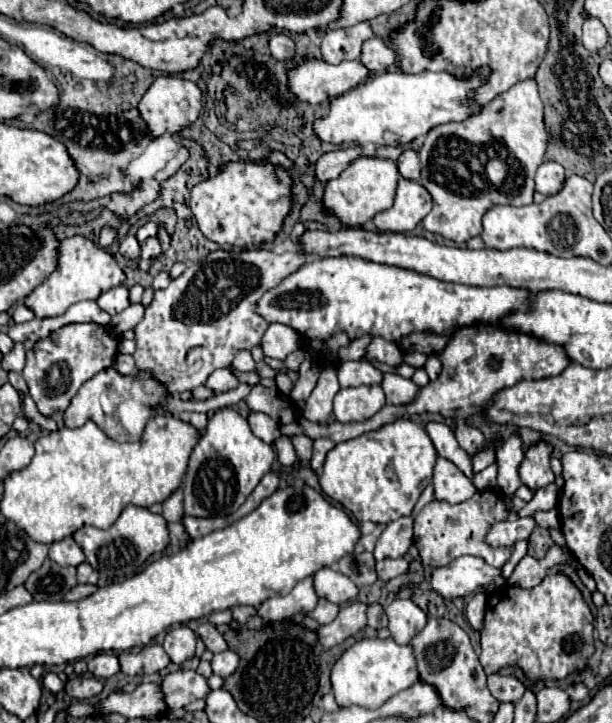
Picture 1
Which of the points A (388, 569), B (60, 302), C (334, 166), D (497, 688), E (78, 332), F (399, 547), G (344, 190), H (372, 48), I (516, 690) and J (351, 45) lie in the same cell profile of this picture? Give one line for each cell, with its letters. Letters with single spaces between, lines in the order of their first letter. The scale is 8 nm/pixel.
A
B
C
D I
E
F
G
H
J

